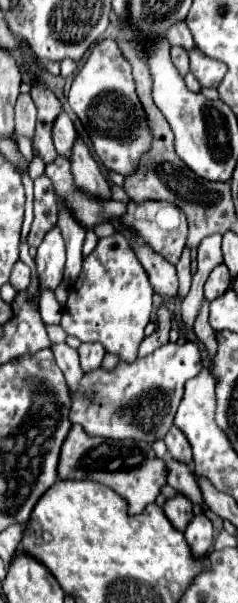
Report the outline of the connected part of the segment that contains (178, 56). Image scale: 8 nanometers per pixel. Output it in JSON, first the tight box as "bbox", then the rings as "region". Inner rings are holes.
{"bbox":[172,48,190,78],"region":[[[172,48],[172,64],[180,70],[180,76],[186,78],[186,74],[190,72],[190,68],[188,68],[188,52],[184,48]]]}

